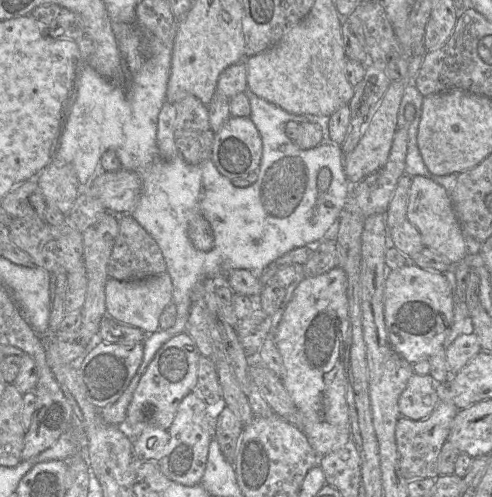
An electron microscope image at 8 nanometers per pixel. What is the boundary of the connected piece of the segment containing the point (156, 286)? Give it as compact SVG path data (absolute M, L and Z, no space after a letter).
M167 272L142 280L120 281L107 278L105 304L107 315L115 320L137 327L147 335L159 330L159 318L172 301L172 281Z

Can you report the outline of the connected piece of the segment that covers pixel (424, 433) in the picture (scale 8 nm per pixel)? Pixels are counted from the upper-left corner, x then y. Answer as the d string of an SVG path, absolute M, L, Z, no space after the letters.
M440 399L433 412L425 419L411 420L400 417L397 420L395 439L399 466L407 481L419 478L435 479L438 476L438 457L458 410L452 402Z

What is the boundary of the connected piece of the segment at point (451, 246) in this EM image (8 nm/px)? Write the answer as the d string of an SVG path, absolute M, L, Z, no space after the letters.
M416 175L408 195L406 219L420 232L425 247L445 256L451 264L462 261L468 254L462 228L446 189L428 177Z

